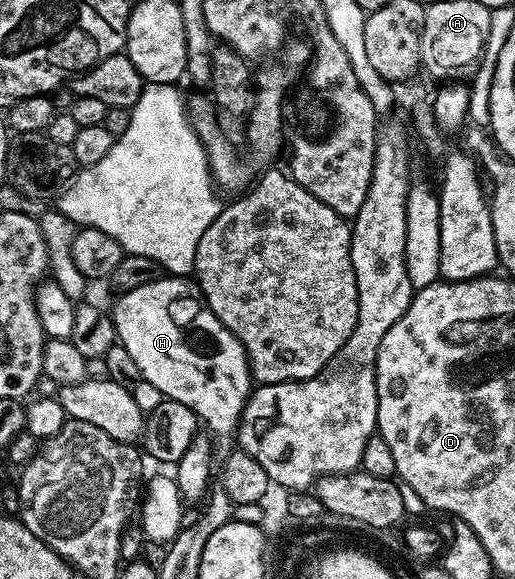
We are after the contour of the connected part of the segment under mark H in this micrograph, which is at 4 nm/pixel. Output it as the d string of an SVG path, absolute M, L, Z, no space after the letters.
M164 276L156 282L145 284L144 287L133 288L132 291L120 293L117 299L119 299L119 303L116 304L115 310L113 309L117 342L118 345L125 348L125 352L129 352L129 356L133 356L133 361L137 363L137 368L141 368L143 381L155 385L162 392L164 399L185 404L185 408L189 408L194 412L199 417L200 423L217 439L217 450L218 452L220 450L220 455L226 456L230 454L233 449L233 439L236 437L239 428L239 417L243 414L243 409L247 404L248 398L251 397L253 389L251 365L247 362L247 353L243 345L237 340L237 336L233 336L233 332L229 332L225 328L225 324L221 324L221 320L217 320L217 316L208 308L207 301L200 294L198 285L183 276Z

